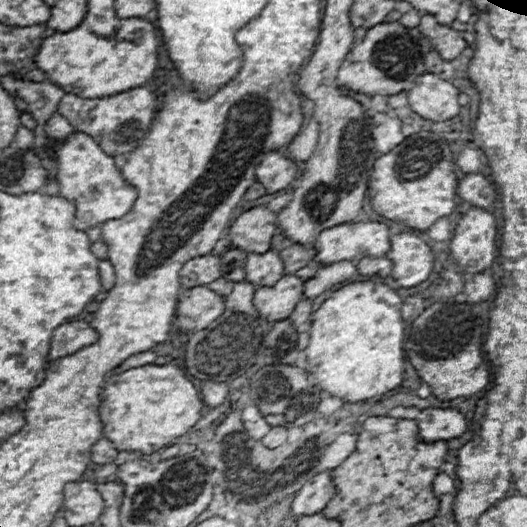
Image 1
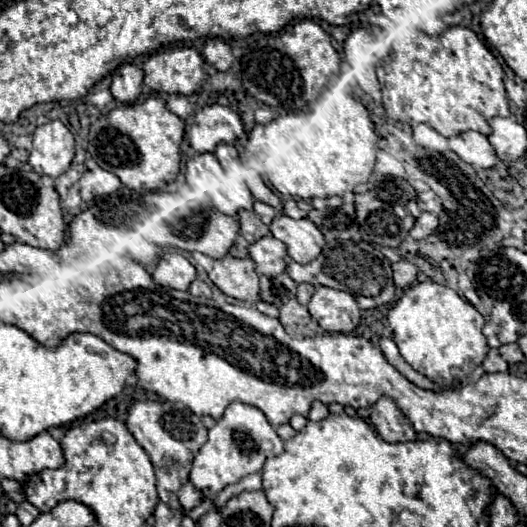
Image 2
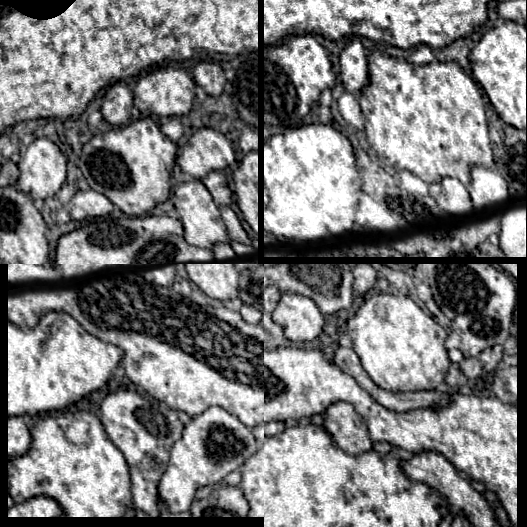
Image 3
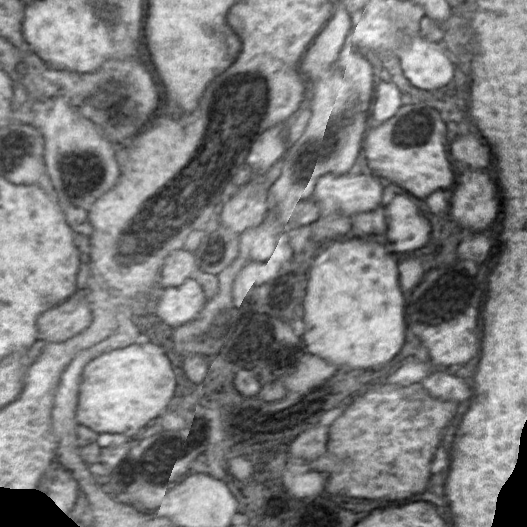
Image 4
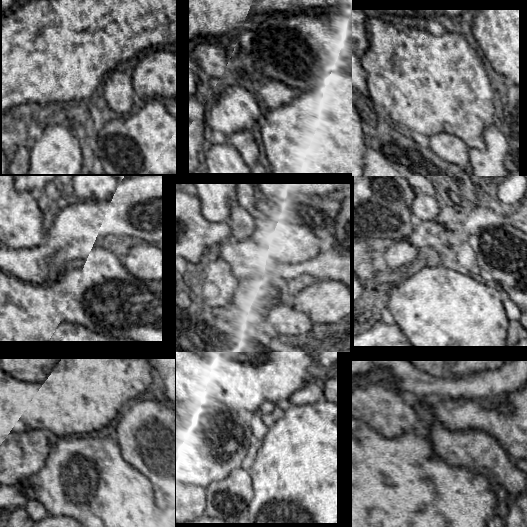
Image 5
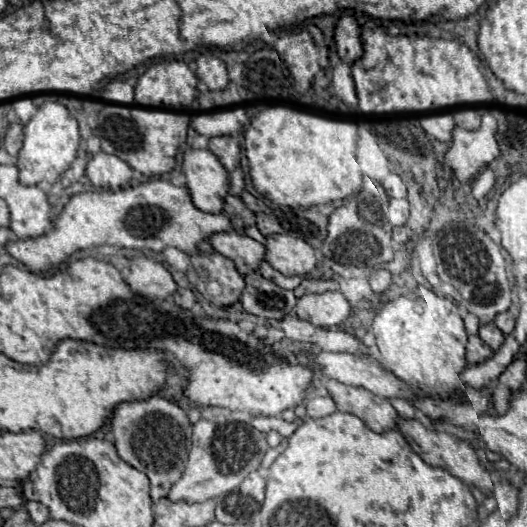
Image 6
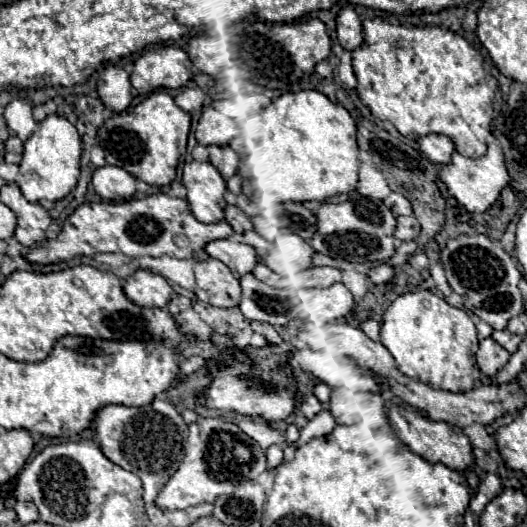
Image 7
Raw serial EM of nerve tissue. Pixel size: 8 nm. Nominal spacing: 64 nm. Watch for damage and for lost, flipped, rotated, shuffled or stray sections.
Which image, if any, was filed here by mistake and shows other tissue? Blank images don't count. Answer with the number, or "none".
none

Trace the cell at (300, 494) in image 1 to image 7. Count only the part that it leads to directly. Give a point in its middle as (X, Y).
(437, 148)

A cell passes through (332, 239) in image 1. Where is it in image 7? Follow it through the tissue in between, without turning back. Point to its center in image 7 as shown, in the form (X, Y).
(206, 187)

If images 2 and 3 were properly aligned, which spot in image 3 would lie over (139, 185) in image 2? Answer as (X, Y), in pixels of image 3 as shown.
(129, 208)

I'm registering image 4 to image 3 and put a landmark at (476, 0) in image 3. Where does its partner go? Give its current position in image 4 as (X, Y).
(482, 526)

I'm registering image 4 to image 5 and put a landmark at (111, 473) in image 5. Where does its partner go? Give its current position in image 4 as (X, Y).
(102, 34)

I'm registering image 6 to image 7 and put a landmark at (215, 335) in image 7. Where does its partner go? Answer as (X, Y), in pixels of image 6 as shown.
(216, 330)

